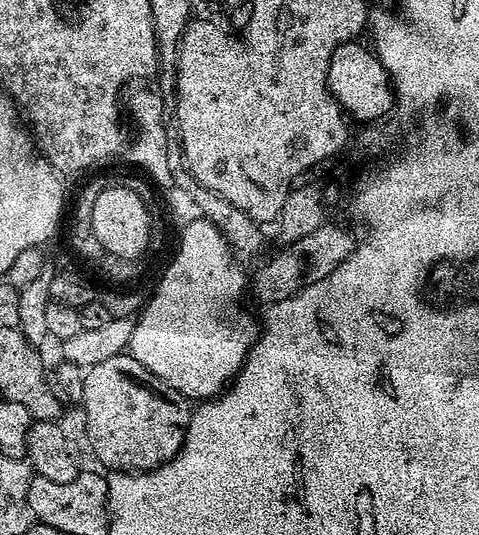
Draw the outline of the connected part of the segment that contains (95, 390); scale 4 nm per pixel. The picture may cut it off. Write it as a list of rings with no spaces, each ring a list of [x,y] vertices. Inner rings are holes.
[[[129,354],[114,356],[97,366],[86,369],[84,396],[81,403],[83,416],[87,419],[87,436],[95,456],[111,472],[150,472],[168,464],[181,450],[193,411],[192,401],[182,396],[173,386],[161,382],[141,362]]]

